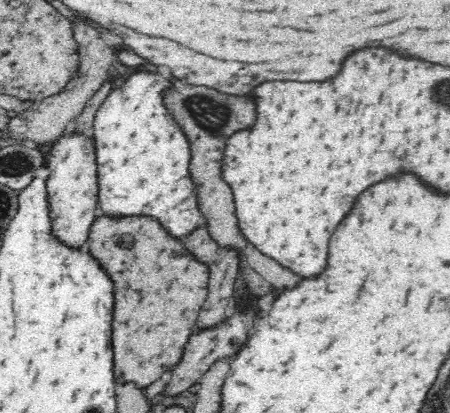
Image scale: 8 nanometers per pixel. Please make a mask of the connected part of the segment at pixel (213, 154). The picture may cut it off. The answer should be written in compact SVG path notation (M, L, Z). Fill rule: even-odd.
M178 78L170 80L172 84L166 84L160 90L164 106L174 116L174 120L180 124L184 134L190 140L192 148L192 160L190 160L190 182L194 187L194 198L198 204L199 215L203 217L204 226L209 236L223 251L235 252L234 258L238 259L238 267L248 292L256 296L272 295L276 300L280 295L292 289L290 286L272 285L261 273L254 270L249 263L248 242L243 238L239 228L239 221L233 202L233 194L230 187L223 182L222 163L227 140L240 131L248 131L257 123L257 102L248 96L224 92L218 88L208 86L196 86L186 84Z

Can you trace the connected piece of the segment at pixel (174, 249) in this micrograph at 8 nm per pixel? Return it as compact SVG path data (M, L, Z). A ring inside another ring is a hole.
M98 215L85 251L114 284L112 352L116 384L134 382L136 388L146 388L180 362L198 310L206 300L208 271L190 260L184 246L170 240L154 220L118 220L114 224L114 220ZM186 308L196 308L196 316L186 316Z

